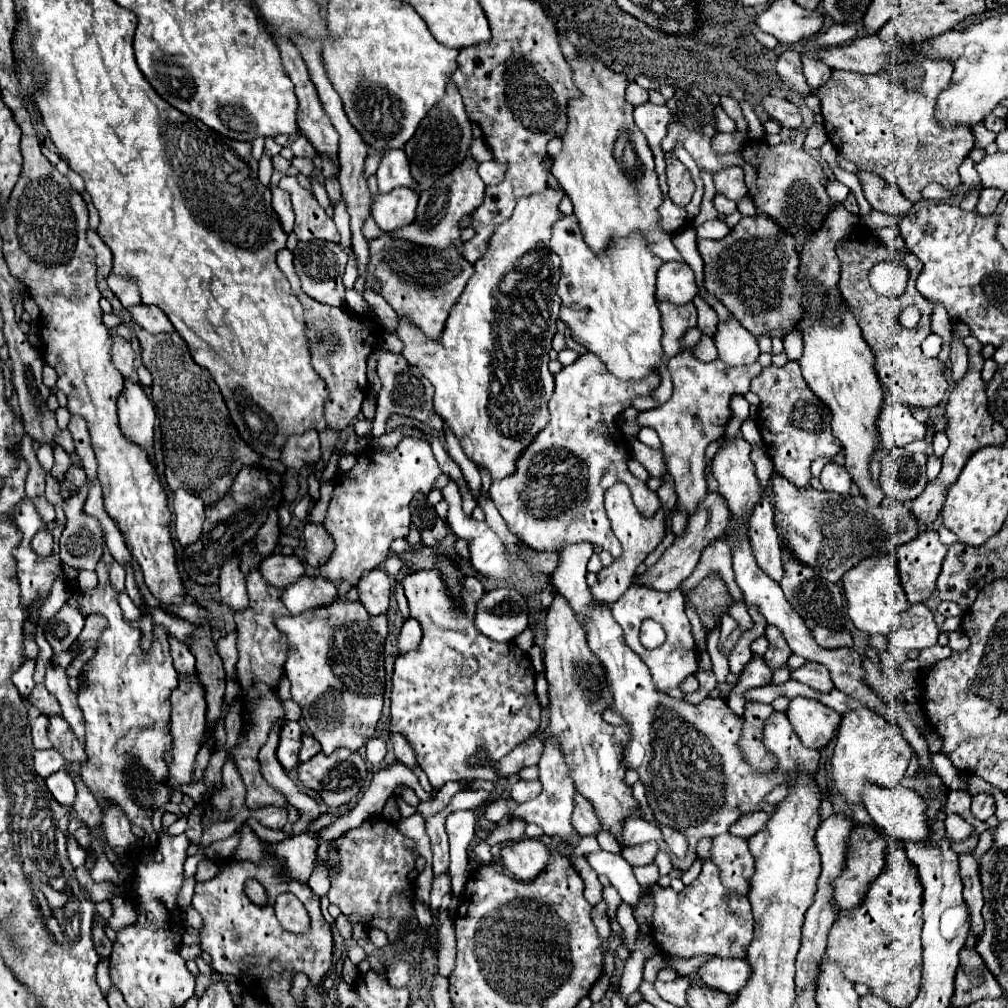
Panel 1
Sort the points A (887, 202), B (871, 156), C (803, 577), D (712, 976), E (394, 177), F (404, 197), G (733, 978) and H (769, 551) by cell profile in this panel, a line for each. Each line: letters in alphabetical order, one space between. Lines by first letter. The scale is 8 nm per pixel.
A
B
C
D G
E
F
H

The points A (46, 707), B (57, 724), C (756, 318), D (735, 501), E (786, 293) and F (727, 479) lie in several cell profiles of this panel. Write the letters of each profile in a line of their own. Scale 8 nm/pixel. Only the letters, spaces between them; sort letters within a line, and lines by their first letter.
A
B
C E
D F

